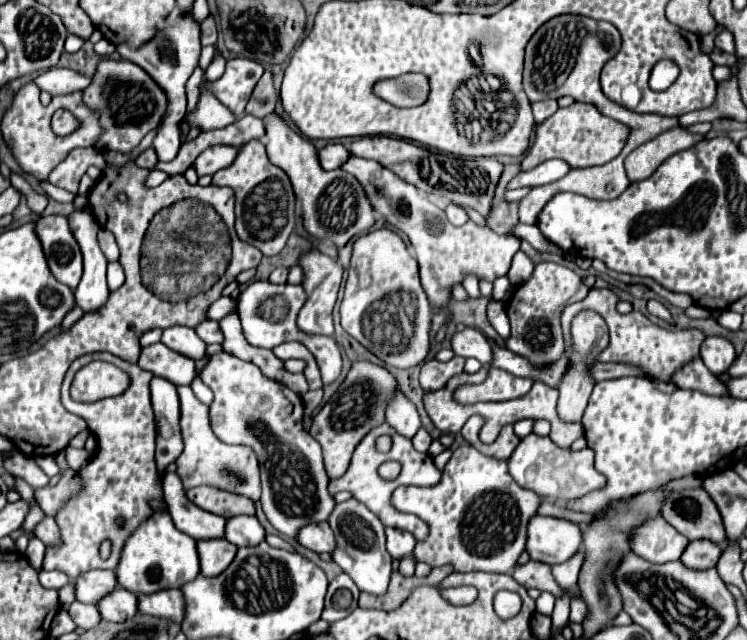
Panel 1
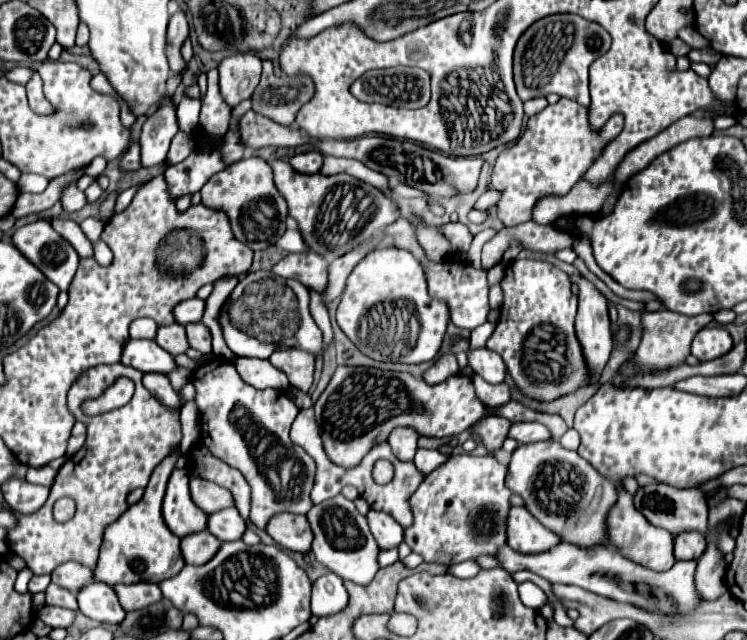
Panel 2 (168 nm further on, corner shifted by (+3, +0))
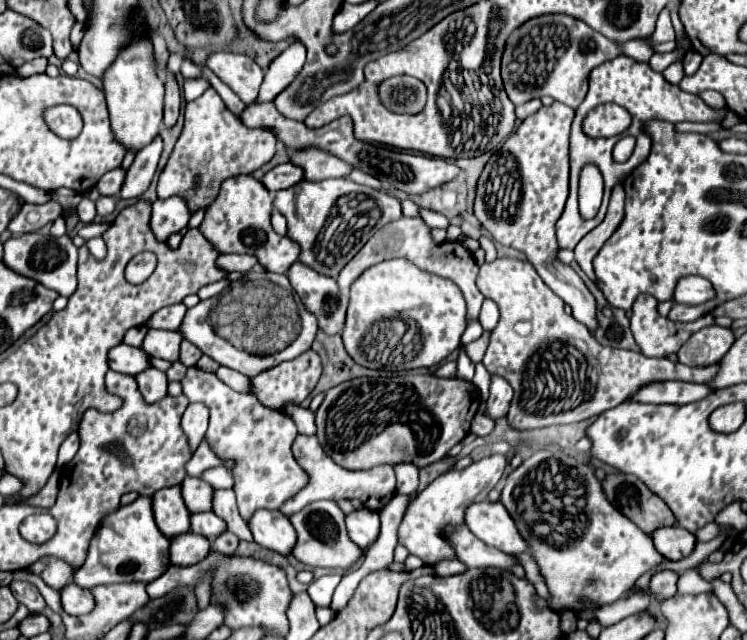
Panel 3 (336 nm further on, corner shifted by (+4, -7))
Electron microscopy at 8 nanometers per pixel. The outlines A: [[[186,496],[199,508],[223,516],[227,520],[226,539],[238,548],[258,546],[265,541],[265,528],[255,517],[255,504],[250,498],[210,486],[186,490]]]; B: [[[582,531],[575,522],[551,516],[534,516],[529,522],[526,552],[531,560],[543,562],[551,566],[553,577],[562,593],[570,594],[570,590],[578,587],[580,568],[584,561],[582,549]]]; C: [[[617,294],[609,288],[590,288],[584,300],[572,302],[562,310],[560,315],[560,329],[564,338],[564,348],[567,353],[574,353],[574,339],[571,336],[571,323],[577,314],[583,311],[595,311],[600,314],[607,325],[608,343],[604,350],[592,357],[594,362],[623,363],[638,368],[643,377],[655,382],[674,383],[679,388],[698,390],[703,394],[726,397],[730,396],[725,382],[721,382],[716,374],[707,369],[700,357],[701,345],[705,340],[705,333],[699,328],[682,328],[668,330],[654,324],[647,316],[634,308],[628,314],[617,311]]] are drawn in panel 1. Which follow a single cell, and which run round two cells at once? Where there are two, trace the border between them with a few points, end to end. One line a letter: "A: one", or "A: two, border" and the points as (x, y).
A: two, border (254, 516), (241, 514), (227, 520)
B: two, border (580, 551), (565, 561), (551, 566)
C: two, border (699, 357), (696, 357), (679, 369), (672, 377), (672, 382)

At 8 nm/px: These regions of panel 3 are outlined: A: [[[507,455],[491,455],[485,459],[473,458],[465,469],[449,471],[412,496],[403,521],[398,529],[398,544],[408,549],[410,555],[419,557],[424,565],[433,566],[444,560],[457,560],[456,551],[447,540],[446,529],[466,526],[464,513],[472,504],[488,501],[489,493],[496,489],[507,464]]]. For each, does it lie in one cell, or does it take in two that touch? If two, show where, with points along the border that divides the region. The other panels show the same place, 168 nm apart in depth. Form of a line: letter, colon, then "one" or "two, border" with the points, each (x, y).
A: one

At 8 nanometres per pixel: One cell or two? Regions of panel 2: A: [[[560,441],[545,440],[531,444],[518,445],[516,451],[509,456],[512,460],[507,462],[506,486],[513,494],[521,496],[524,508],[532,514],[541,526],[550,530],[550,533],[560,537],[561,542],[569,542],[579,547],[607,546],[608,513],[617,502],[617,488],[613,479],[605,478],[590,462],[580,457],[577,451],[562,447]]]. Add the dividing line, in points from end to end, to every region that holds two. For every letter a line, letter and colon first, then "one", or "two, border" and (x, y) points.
A: one

